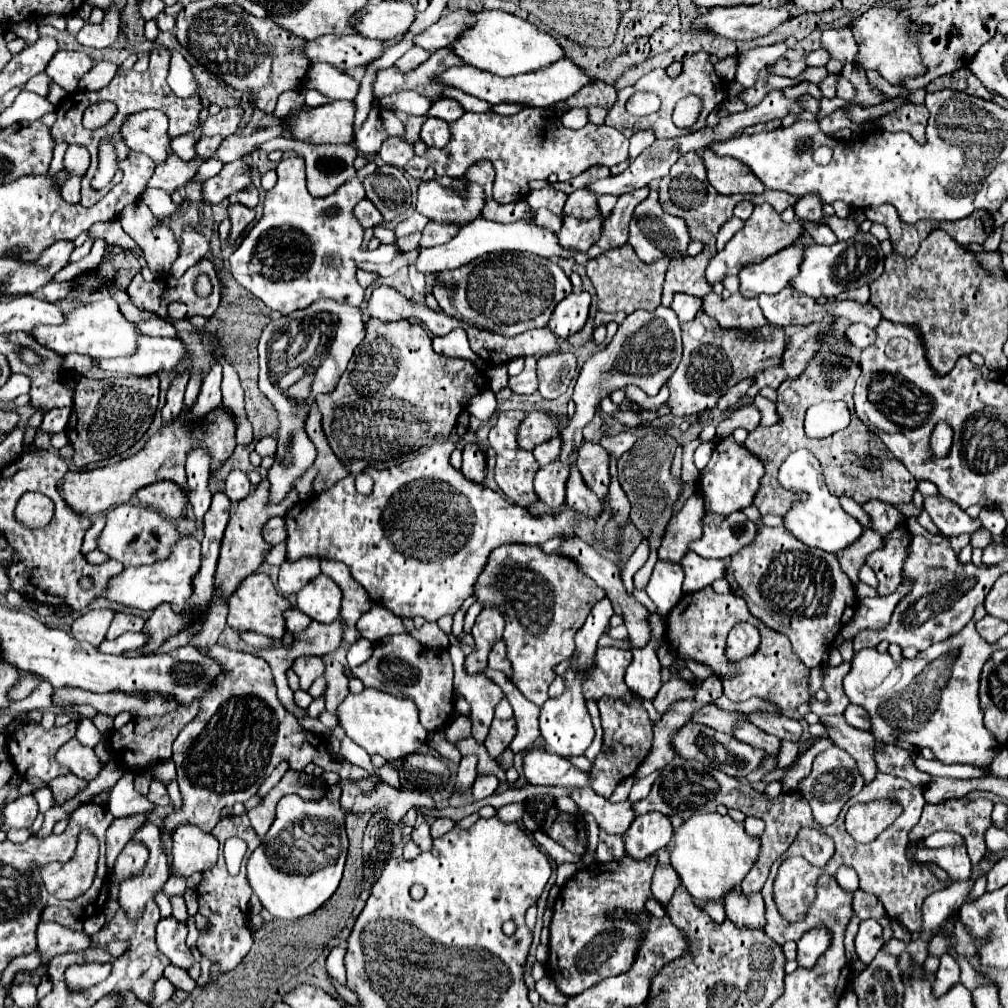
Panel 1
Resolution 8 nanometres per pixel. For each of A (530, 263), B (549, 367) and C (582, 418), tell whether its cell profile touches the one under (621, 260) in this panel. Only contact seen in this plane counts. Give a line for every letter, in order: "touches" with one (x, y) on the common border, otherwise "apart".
A: apart
B: apart
C: touches (644, 309)

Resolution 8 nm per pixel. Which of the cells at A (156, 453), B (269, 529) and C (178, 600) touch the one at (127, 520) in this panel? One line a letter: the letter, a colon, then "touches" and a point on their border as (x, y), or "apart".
A: touches (116, 506)
B: apart
C: touches (156, 561)

